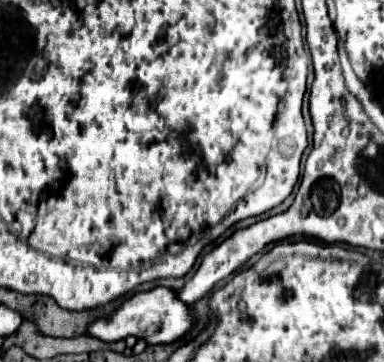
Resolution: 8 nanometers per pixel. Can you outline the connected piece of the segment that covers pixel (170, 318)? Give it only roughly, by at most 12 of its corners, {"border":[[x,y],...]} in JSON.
{"border":[[174,289],[136,293],[92,335],[174,343],[194,327]]}

